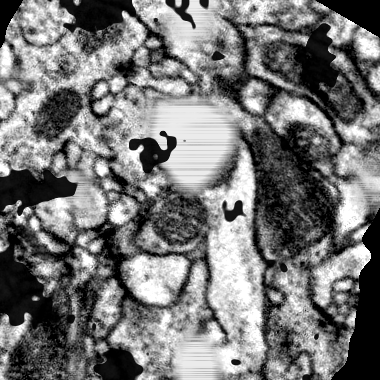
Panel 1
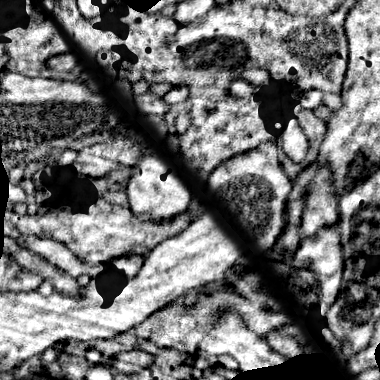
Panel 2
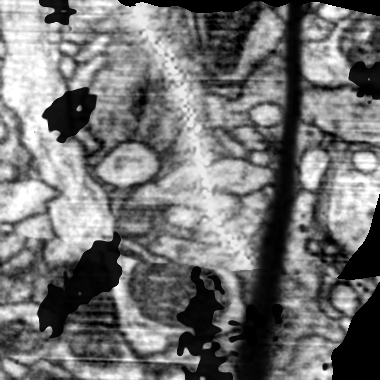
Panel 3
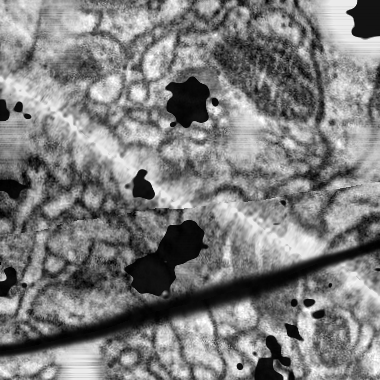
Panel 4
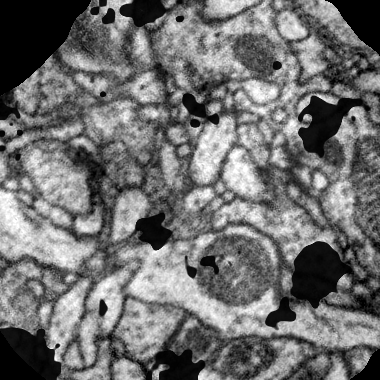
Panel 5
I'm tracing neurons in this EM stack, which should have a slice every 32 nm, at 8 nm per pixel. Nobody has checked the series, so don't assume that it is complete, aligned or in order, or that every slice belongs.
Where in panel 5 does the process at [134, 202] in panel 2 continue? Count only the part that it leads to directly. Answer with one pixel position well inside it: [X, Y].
[131, 207]

